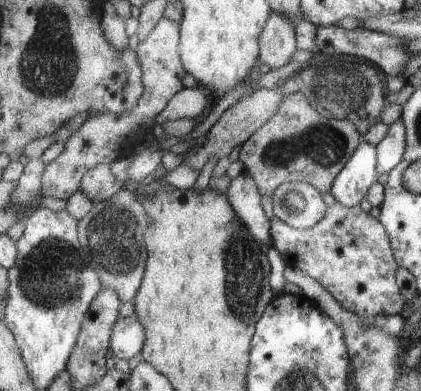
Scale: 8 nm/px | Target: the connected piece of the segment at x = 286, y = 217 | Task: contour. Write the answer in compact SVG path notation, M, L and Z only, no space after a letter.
M305 182L282 183L272 195L275 217L298 230L313 227L328 208L322 193Z

